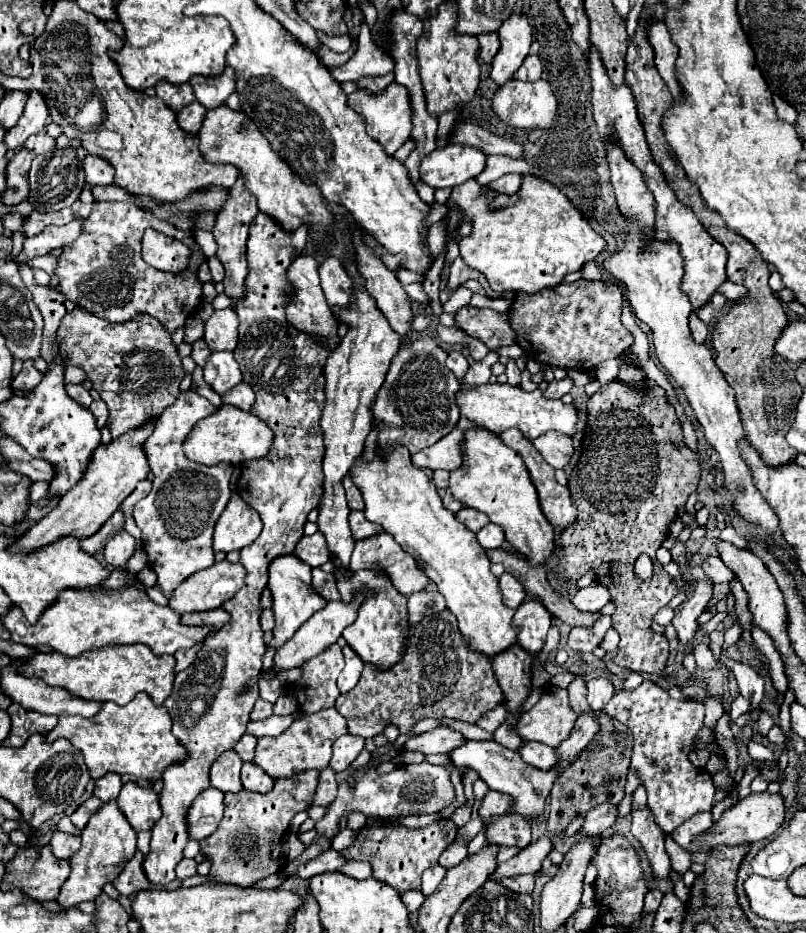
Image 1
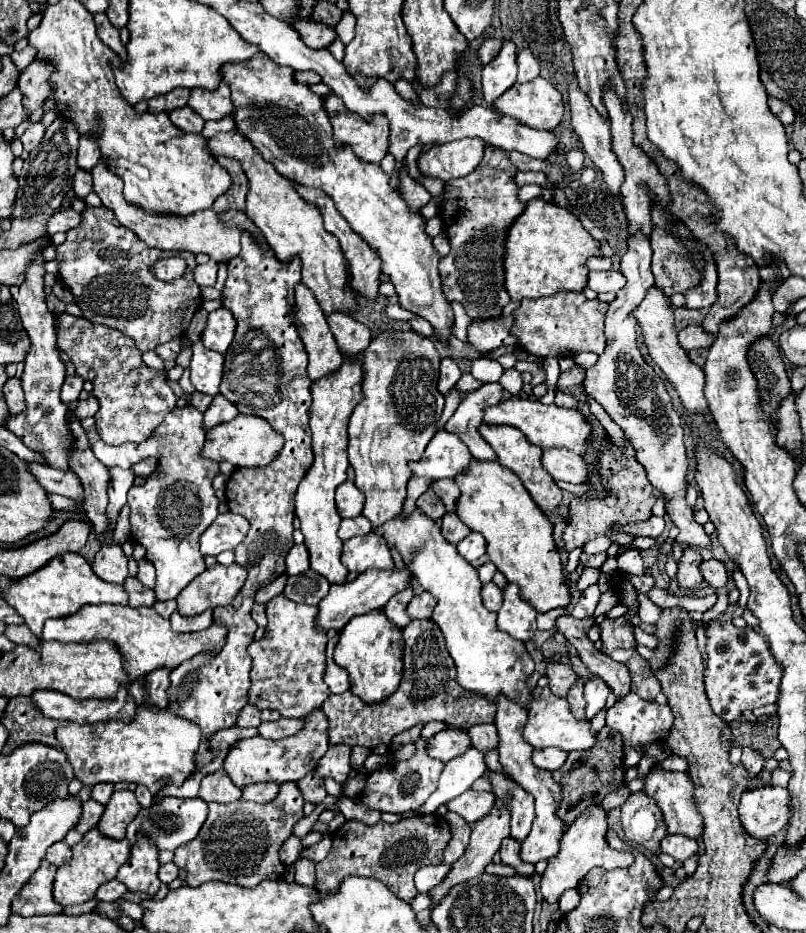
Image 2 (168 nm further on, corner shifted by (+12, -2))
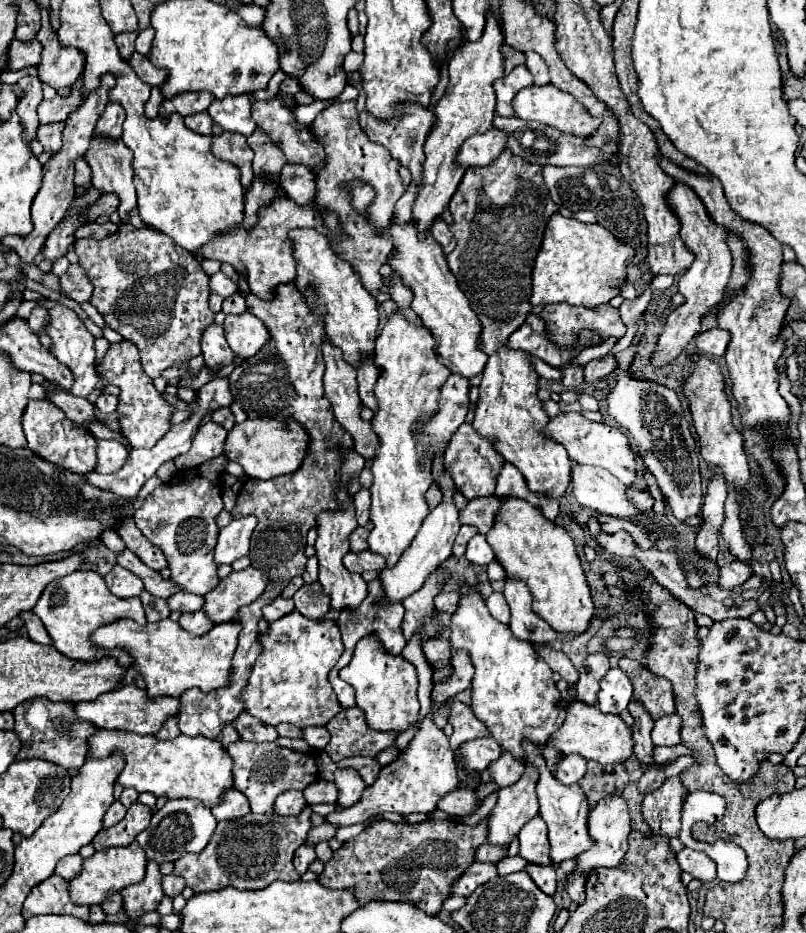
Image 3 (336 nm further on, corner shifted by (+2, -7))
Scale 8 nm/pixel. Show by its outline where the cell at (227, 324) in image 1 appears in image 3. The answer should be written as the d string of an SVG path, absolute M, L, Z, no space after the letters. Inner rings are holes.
M244 312L238 316L226 316L224 330L226 330L228 346L238 358L254 356L272 338L266 324L250 312Z

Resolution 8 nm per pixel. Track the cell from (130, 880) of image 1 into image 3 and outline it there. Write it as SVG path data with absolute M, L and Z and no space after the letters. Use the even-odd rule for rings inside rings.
M112 894L112 896L106 898L100 906L102 906L102 910L104 910L106 914L116 914L118 910L122 910L122 896L120 896L120 894Z

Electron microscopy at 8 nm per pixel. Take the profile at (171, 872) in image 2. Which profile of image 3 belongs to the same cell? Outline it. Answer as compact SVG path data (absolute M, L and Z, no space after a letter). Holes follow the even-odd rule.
M170 874L170 876L164 876L162 878L162 890L164 890L164 894L166 896L170 896L170 898L174 898L174 896L178 896L178 894L182 894L182 890L184 890L184 880L182 878L178 878L178 876L174 876L174 874Z

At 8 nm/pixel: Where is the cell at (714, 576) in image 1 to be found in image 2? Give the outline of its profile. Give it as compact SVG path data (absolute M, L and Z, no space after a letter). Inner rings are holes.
M704 559L700 563L700 573L704 577L704 581L710 585L710 587L724 587L726 581L728 581L728 573L726 573L726 567L722 561L718 559Z

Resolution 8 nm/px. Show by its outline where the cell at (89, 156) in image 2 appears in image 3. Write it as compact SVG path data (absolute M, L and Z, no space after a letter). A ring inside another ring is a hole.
M108 102L98 124L96 124L96 134L108 136L108 138L120 138L122 136L122 122L124 122L124 108L122 104Z

